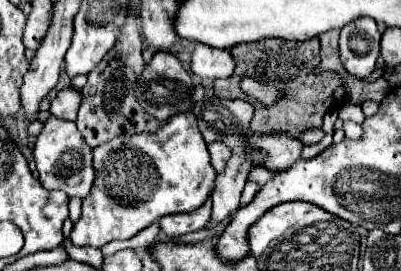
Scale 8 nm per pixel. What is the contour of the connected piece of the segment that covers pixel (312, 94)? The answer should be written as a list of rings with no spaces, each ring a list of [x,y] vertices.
[[[267,38],[261,42],[253,42],[253,44],[233,46],[231,56],[235,60],[235,72],[233,72],[233,76],[229,76],[225,80],[213,82],[215,96],[245,100],[247,96],[239,88],[239,82],[245,76],[281,88],[281,100],[277,100],[277,104],[271,104],[271,108],[265,108],[259,100],[249,98],[249,102],[255,106],[251,130],[257,134],[289,132],[291,136],[299,136],[307,128],[321,126],[325,112],[333,110],[337,104],[343,106],[345,82],[341,80],[341,76],[335,72],[321,72],[319,76],[313,74],[313,70],[319,66],[319,38],[305,40],[305,42]]]

